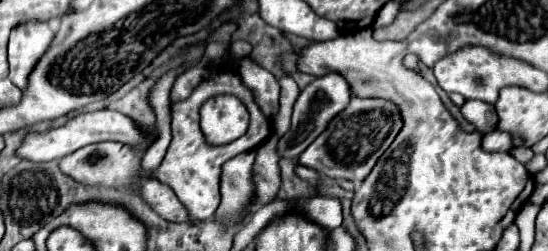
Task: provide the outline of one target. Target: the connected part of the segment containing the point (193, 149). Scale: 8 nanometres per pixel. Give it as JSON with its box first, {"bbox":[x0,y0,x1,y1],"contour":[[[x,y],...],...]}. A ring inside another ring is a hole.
{"bbox":[149,68,271,220],"contour":[[[223,68],[211,70],[211,74],[201,80],[201,86],[197,86],[197,90],[185,102],[173,104],[173,140],[171,140],[171,146],[167,148],[167,154],[161,166],[157,166],[155,172],[149,172],[149,176],[163,184],[169,184],[177,192],[179,200],[189,210],[193,220],[211,220],[221,202],[221,192],[219,192],[221,166],[241,152],[255,150],[269,134],[271,134],[271,120],[265,118],[265,114],[257,106],[253,92],[247,86],[241,86],[241,76],[235,70],[223,70]],[[217,94],[235,94],[241,100],[249,100],[249,114],[251,114],[249,130],[245,132],[245,136],[221,146],[209,144],[199,128],[201,104]]]}

